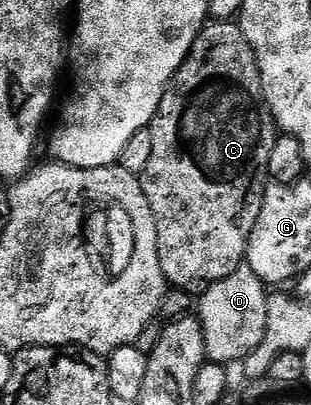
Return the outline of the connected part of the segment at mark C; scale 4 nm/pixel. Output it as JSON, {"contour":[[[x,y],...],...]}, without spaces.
{"contour":[[[211,20],[204,25],[193,48],[187,53],[186,60],[183,61],[181,68],[167,86],[165,96],[157,108],[149,129],[153,132],[153,153],[141,176],[141,181],[145,200],[149,200],[149,208],[153,208],[153,220],[157,220],[157,252],[160,253],[161,272],[167,278],[168,287],[202,292],[217,280],[225,280],[225,276],[233,276],[233,272],[237,272],[240,266],[244,265],[249,236],[253,232],[253,224],[257,224],[257,216],[261,216],[263,193],[269,185],[267,172],[269,155],[273,152],[273,144],[277,137],[275,118],[271,115],[271,110],[265,101],[255,50],[249,44],[249,40],[245,40],[245,32],[241,32],[238,21]]]}

